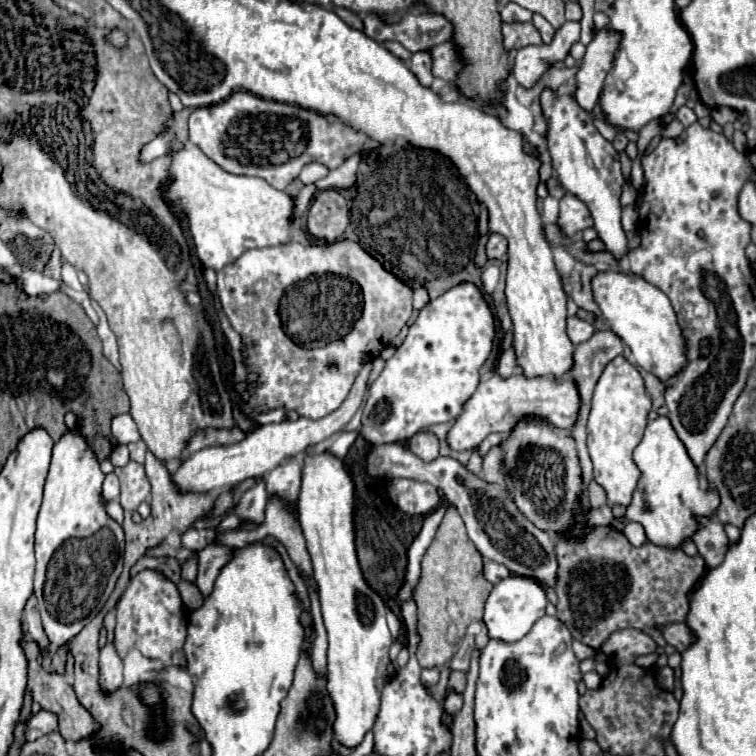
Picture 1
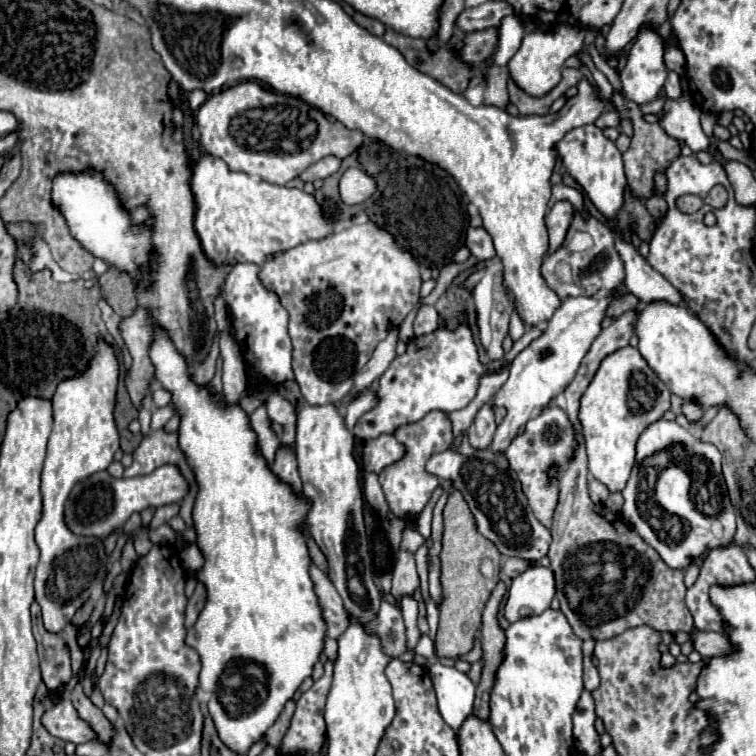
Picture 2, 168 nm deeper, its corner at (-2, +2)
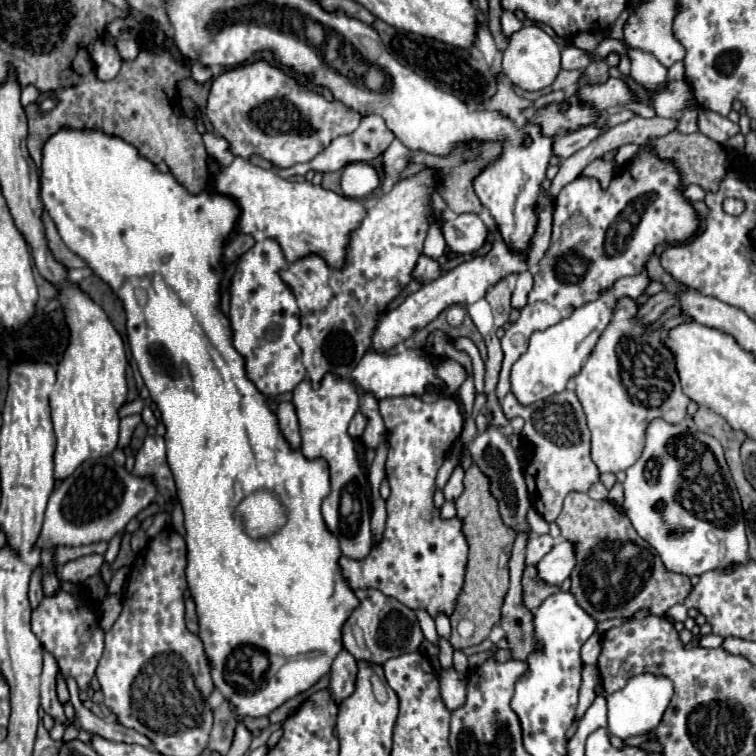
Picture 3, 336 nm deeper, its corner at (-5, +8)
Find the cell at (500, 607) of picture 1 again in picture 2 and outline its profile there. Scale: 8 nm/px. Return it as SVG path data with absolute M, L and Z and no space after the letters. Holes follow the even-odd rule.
M539 564L529 566L523 574L513 578L503 614L509 622L537 616L545 612L555 596L555 580L549 568Z

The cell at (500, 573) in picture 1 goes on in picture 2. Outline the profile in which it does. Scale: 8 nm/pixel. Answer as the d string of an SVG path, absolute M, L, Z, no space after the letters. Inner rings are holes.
M503 558L503 562L501 562L501 572L503 572L505 576L509 576L509 578L515 578L515 576L519 576L521 572L525 572L529 566L531 566L531 564L525 562L525 560L521 560L521 558Z

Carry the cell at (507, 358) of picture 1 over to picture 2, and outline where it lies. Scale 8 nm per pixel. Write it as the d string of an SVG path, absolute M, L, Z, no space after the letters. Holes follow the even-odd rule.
M513 312L513 316L511 316L511 326L509 326L509 336L511 336L511 340L517 342L517 340L523 336L523 332L525 332L525 326L523 326L521 318L517 316L517 312Z

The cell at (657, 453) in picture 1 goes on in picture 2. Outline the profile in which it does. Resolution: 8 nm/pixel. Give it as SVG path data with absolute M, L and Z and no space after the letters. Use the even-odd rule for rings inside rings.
M657 420L639 436L637 460L627 488L623 490L625 504L621 512L633 530L659 552L667 566L687 568L691 560L699 560L707 550L725 546L733 540L735 512L725 492L721 452L713 444L695 440L691 432L677 422ZM691 492L697 496L691 496ZM663 510L681 518L689 526L663 524Z

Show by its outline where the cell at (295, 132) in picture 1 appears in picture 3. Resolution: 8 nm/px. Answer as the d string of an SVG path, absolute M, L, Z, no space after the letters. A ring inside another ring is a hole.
M266 60L242 64L212 78L206 116L216 134L230 138L236 156L260 154L280 168L310 162L334 138L350 134L360 124L358 112L338 100L326 100Z

